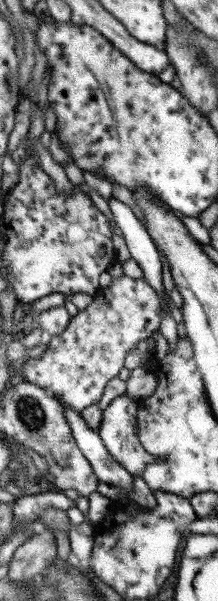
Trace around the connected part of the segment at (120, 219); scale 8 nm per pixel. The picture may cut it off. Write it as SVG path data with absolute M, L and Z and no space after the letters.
M110 197L107 199L109 211L113 215L115 224L123 233L123 239L129 249L133 259L136 259L143 268L144 277L149 285L153 286L155 293L160 299L160 317L168 311L167 304L163 300L161 289L161 262L156 250L152 235L145 224L137 219L133 209L121 201Z

